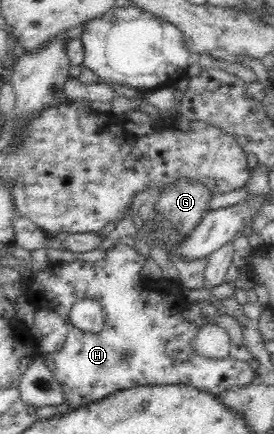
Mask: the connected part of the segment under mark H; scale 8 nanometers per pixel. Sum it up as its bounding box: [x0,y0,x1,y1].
[27,241,257,409]

